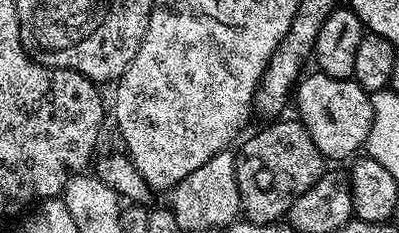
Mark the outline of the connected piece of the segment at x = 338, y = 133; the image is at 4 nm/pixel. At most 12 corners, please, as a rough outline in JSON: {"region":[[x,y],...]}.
{"region":[[310,71],[296,118],[326,160],[369,141],[373,100],[353,78]]}

